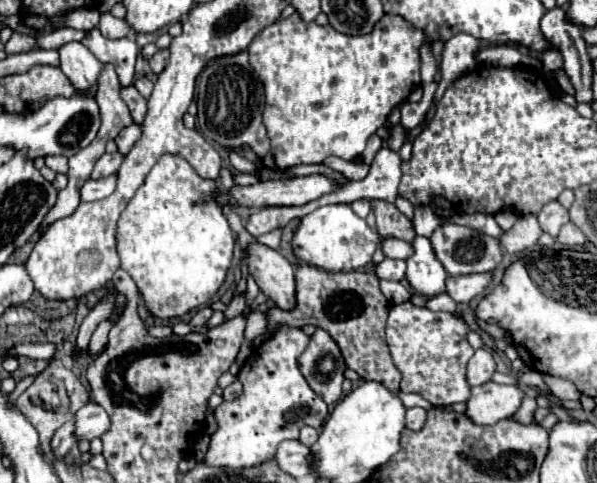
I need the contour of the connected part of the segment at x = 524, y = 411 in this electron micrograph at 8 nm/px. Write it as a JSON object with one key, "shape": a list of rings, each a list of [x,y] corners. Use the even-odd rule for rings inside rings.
{"shape":[[[527,397],[527,399],[523,401],[523,405],[519,407],[519,411],[513,415],[513,419],[519,421],[519,423],[531,423],[531,421],[533,421],[533,411],[531,411],[531,407],[537,409],[537,401],[535,401],[533,397]]]}

